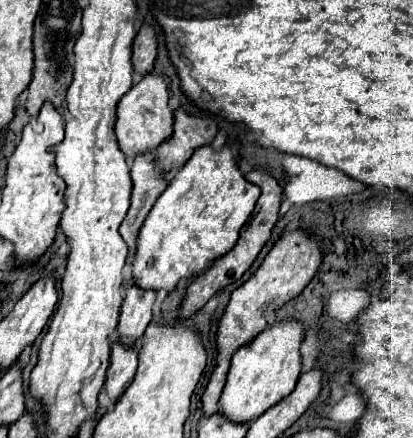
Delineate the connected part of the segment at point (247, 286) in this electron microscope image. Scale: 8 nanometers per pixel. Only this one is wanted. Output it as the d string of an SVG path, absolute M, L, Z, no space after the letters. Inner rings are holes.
M302 230L284 232L282 238L270 250L270 254L264 258L262 266L256 270L256 274L232 292L230 302L228 302L228 306L226 306L226 310L218 322L218 330L216 330L218 358L216 358L216 368L210 376L210 382L202 394L204 418L210 418L210 414L214 414L218 410L218 398L222 394L234 352L240 346L250 344L266 328L264 312L278 310L280 306L284 306L288 300L296 298L306 288L306 284L314 278L320 262L322 262L322 250L320 250L320 244L314 240L312 234L306 234Z

